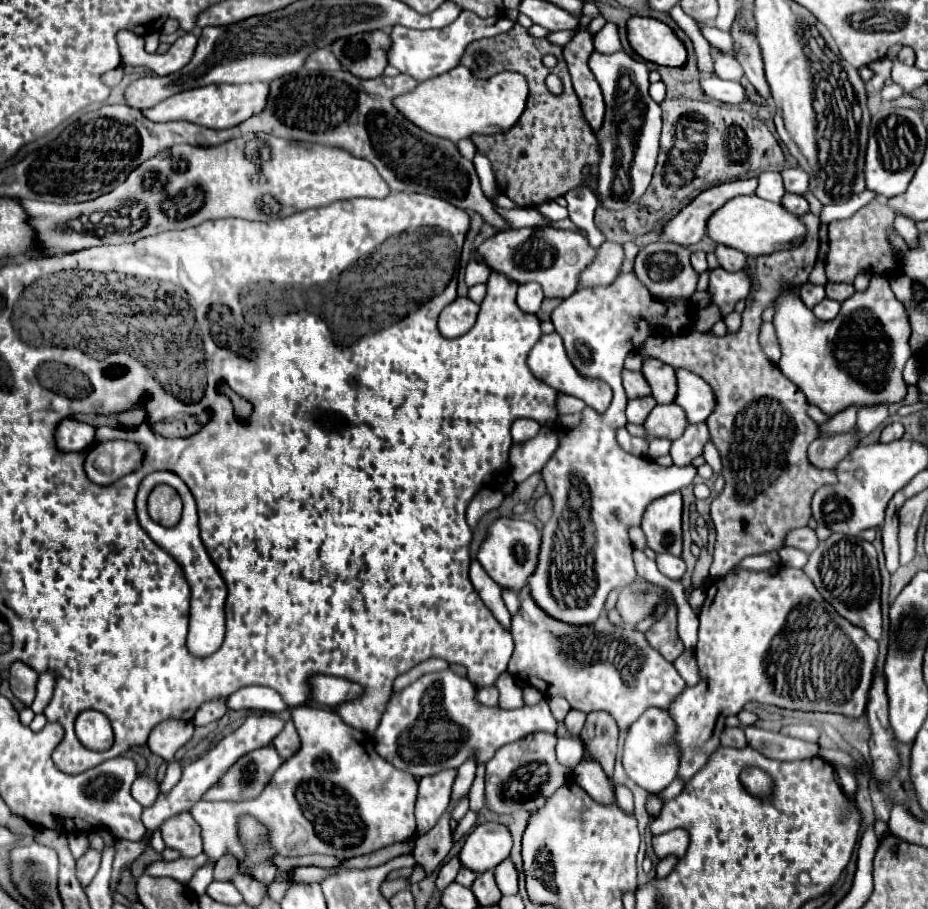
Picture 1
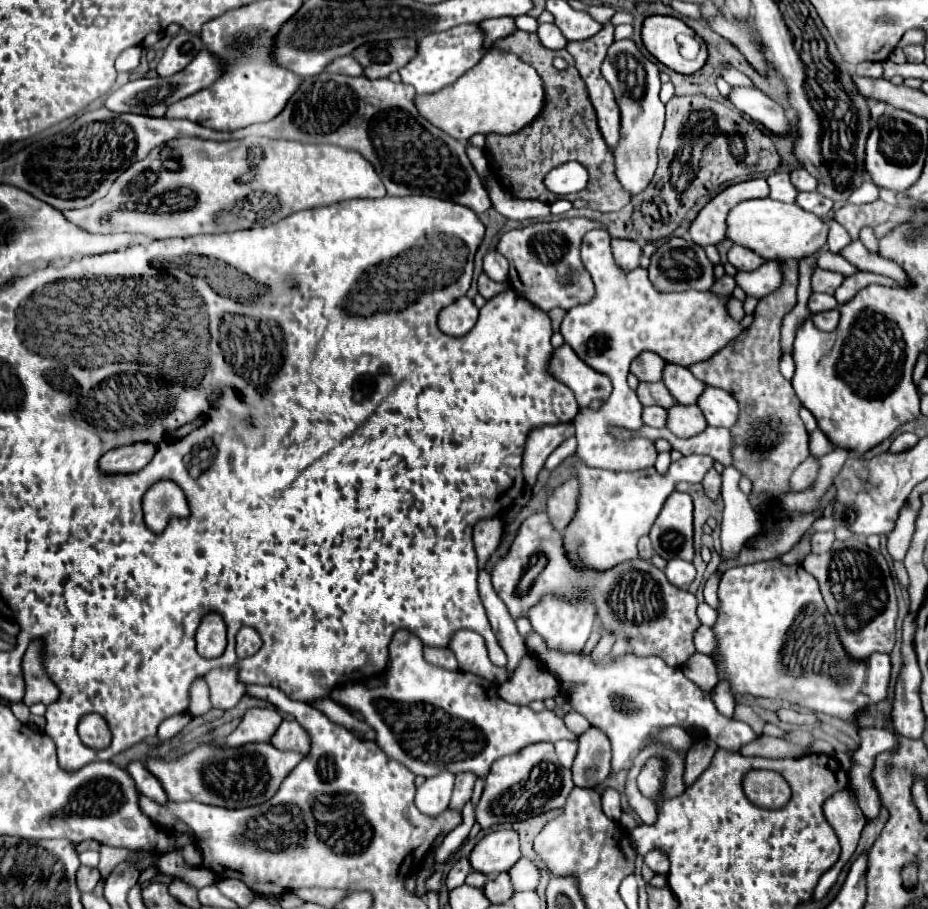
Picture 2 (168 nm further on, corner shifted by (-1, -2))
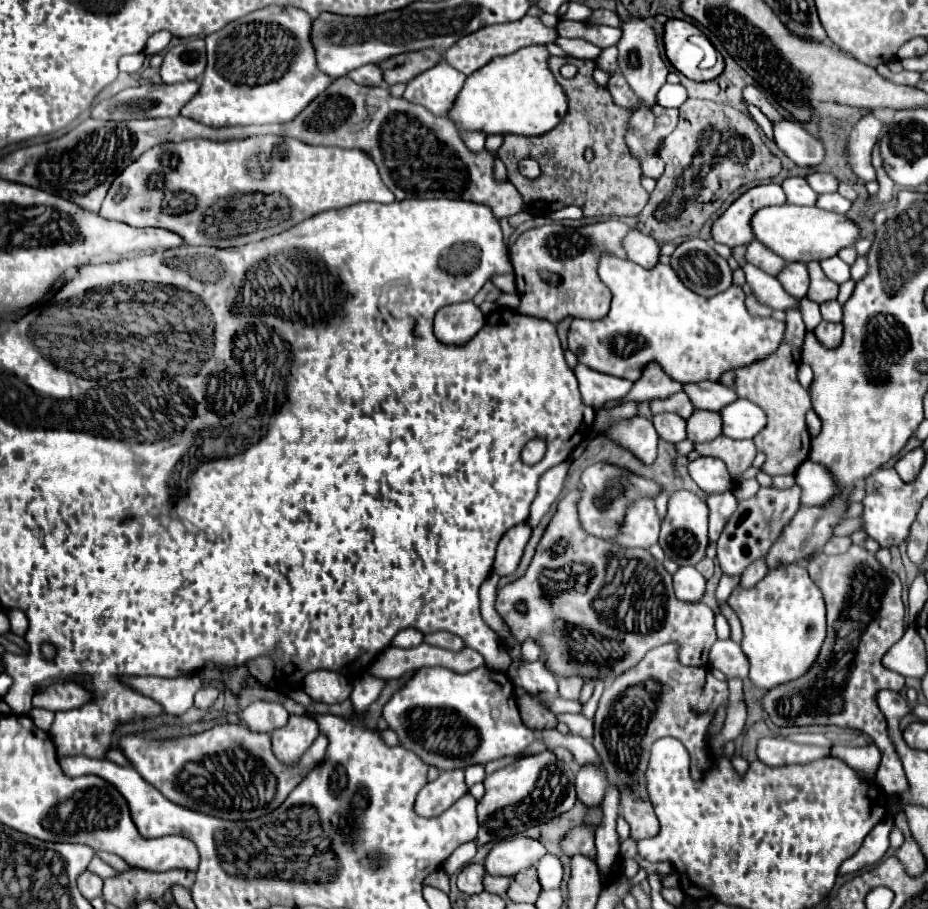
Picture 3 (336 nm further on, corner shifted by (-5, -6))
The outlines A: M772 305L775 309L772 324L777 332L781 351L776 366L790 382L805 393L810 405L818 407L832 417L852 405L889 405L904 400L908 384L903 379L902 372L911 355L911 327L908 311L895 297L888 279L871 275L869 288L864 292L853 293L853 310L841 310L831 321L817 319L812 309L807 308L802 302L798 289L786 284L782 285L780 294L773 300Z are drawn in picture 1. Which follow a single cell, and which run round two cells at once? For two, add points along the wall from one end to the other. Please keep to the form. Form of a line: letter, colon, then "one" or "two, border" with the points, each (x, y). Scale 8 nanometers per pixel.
A: one

